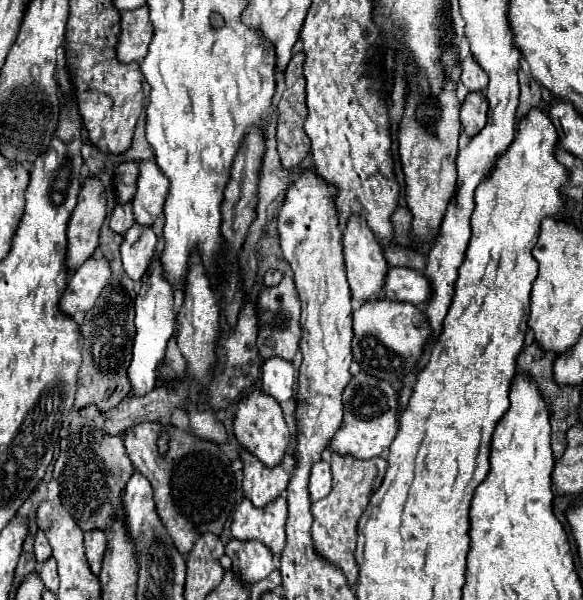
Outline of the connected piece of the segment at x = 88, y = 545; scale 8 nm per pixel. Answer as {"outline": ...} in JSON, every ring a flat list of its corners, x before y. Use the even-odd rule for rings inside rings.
{"outline":[[90,530,84,534,84,554,86,560,90,564,90,570,98,576,100,568,102,568,102,554,106,550,106,536,102,534,102,530]]}

